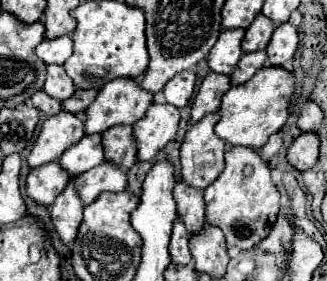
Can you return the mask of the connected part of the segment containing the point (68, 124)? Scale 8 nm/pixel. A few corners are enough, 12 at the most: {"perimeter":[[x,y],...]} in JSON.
{"perimeter":[[83,114],[43,122],[27,156],[31,168],[57,160],[85,136]]}

